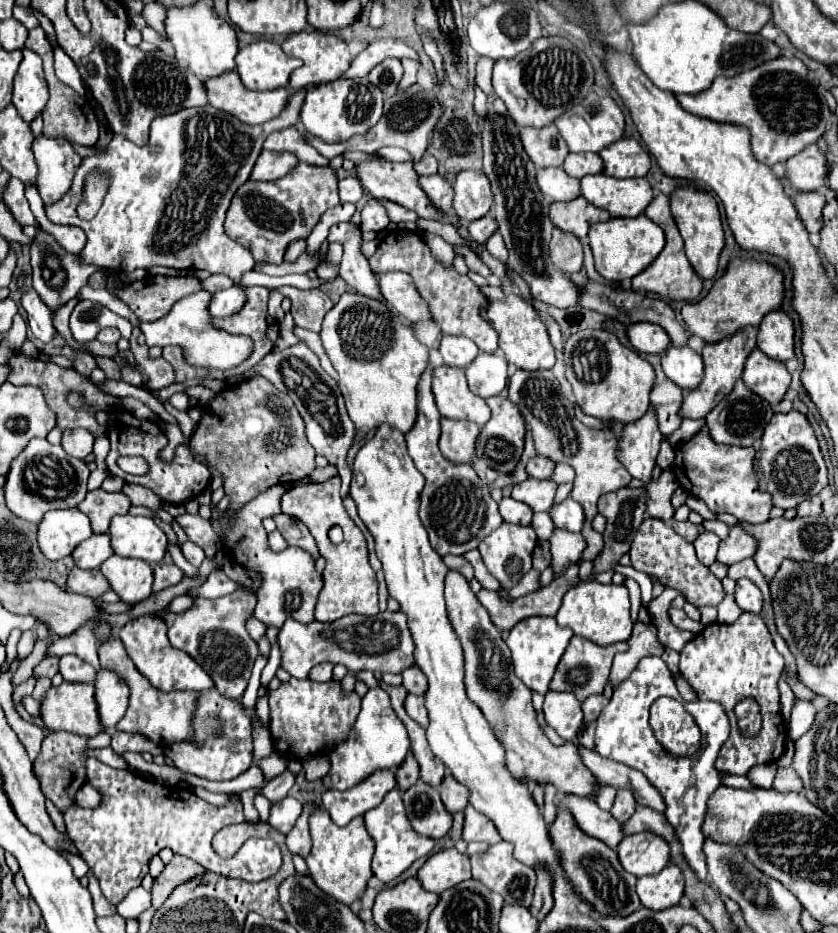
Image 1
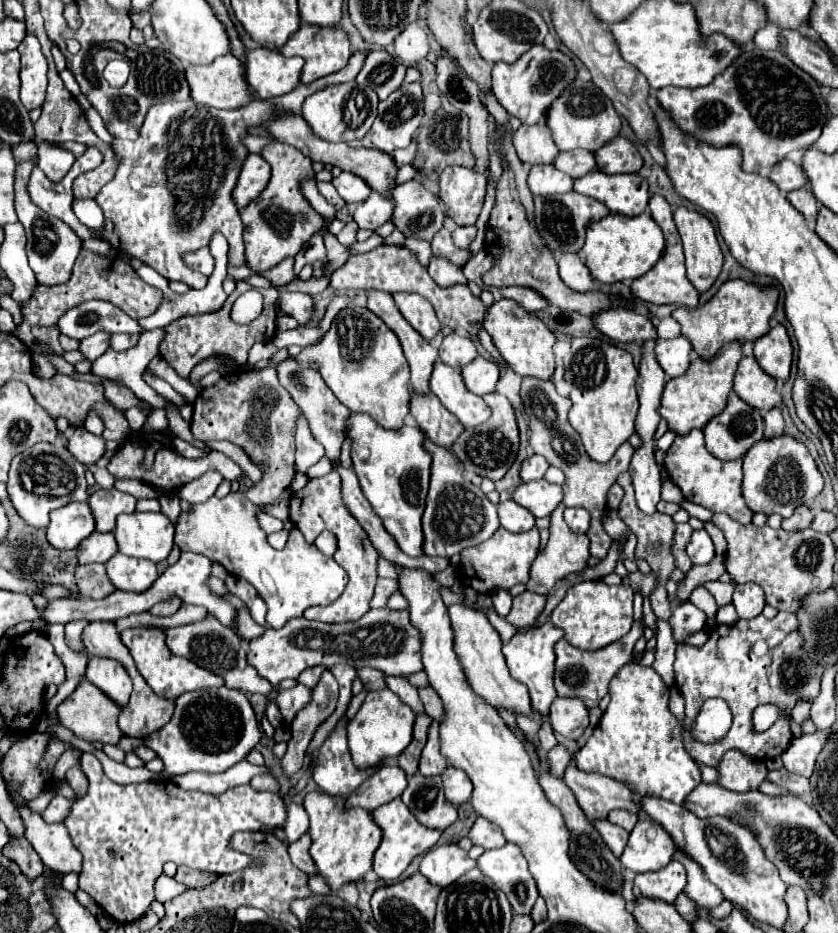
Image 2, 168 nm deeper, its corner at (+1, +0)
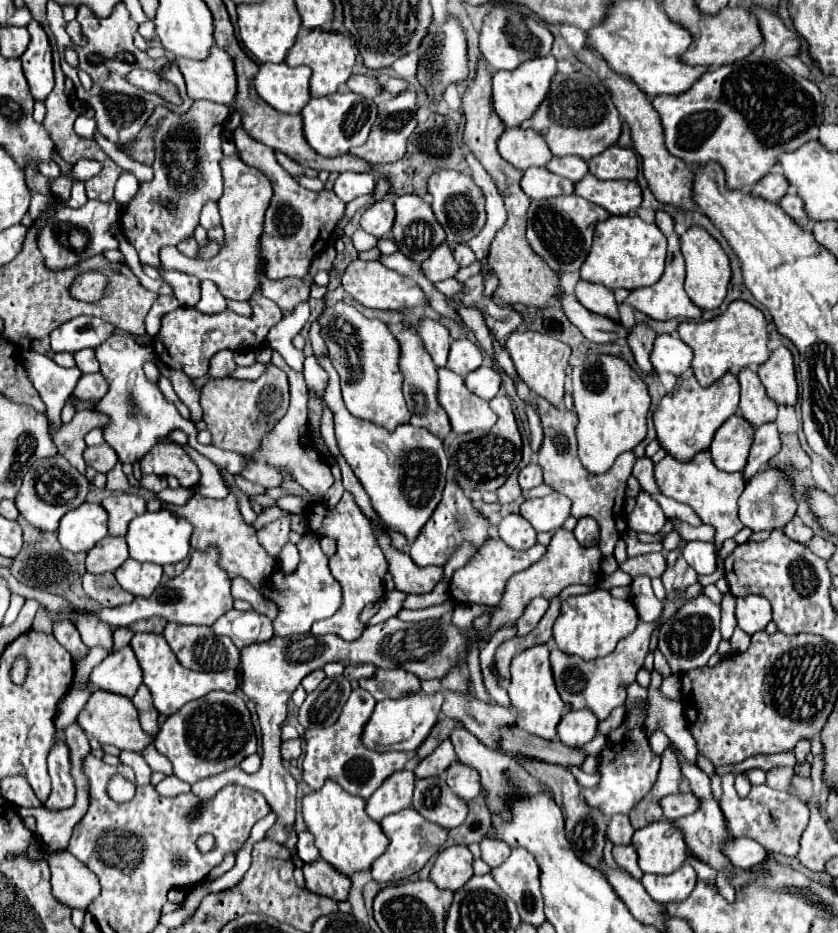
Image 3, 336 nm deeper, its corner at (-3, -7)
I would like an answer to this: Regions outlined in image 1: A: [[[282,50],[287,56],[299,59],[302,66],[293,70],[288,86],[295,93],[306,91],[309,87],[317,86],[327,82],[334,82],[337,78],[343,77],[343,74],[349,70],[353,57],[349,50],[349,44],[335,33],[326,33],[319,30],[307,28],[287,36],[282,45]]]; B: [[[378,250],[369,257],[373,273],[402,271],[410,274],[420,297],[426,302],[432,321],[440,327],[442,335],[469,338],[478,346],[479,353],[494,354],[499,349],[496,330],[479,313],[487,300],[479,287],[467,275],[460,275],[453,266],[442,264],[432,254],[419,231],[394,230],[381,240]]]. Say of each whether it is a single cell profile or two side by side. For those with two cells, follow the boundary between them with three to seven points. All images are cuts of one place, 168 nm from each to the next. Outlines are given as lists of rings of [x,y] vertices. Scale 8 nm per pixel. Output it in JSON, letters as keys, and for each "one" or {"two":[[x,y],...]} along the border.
{"A":"one","B":"one"}

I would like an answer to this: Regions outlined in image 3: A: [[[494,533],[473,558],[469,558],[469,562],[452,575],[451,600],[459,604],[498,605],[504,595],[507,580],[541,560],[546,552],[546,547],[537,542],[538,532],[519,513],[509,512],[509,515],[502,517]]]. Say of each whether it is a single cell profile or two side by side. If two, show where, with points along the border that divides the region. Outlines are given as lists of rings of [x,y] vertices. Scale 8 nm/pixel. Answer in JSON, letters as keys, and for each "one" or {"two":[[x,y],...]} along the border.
{"A":{"two":[[494,534],[510,547],[516,549],[526,549],[536,542]]}}

